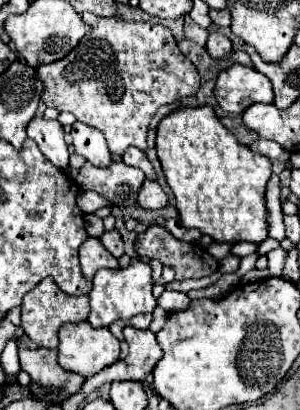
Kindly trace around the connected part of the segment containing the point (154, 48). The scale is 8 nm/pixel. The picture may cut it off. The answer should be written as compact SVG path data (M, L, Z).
M98 17L90 35L86 35L86 39L82 39L82 43L78 43L70 55L42 65L36 71L44 83L40 97L44 105L54 107L56 111L70 111L78 121L102 131L112 155L122 155L128 147L146 151L148 125L158 107L190 97L200 87L196 67L178 49L178 43L168 27L154 21L126 21L122 17Z

